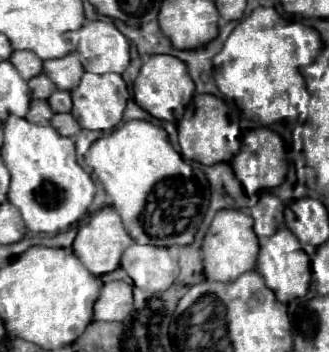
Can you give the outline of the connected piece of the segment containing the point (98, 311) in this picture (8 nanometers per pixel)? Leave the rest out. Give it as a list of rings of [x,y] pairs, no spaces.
[[[109,282],[101,288],[101,296],[95,302],[95,320],[121,322],[131,314],[133,308],[133,288],[123,282]]]

